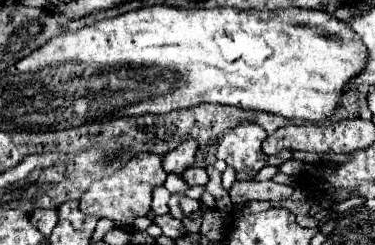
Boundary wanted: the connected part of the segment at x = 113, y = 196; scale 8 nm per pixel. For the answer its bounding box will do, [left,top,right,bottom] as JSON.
[80,152,166,222]

